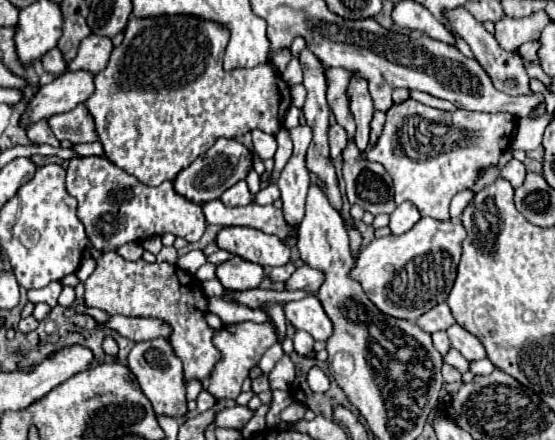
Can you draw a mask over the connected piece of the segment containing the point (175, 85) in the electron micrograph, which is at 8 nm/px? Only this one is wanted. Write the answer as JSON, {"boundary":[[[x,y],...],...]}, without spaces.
{"boundary":[[[131,17],[123,43],[113,49],[109,65],[95,75],[95,91],[85,101],[85,107],[95,121],[95,131],[105,149],[105,157],[129,175],[135,175],[141,183],[159,185],[163,181],[173,181],[181,169],[189,167],[217,139],[239,139],[253,129],[261,129],[275,135],[279,143],[273,175],[269,181],[275,183],[287,165],[287,159],[291,159],[291,137],[283,129],[283,117],[291,105],[289,85],[269,63],[257,65],[253,69],[225,71],[223,51],[227,41],[227,29],[197,17]]]}

